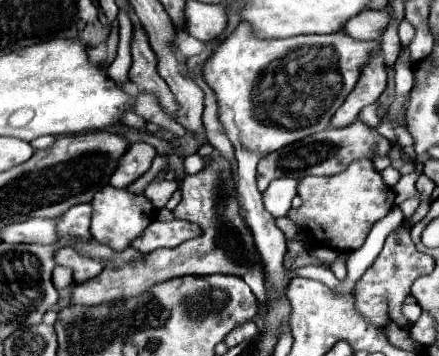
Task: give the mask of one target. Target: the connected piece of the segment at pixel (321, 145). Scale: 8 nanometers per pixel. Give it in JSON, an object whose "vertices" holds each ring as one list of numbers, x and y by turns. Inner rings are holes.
{"vertices":[[354,121,348,127,330,127,322,133,314,133,310,137,306,137,304,141,292,143,288,147,282,147,274,153,268,153,266,157,260,159,258,163,258,189,264,191,270,181,278,179,278,177,294,177,294,179,302,179,308,175,334,175,340,173,342,169,346,169,346,165,350,165,350,161,354,159,362,159,368,157,372,159,374,155,388,155,390,151,390,141,380,137,378,133,374,133,374,129,366,127,360,121]]}

